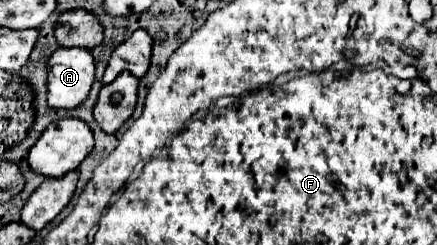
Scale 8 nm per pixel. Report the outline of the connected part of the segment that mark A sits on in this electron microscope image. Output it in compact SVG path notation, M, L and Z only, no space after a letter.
M60 47L48 59L48 105L76 109L94 83L94 57L88 49Z

